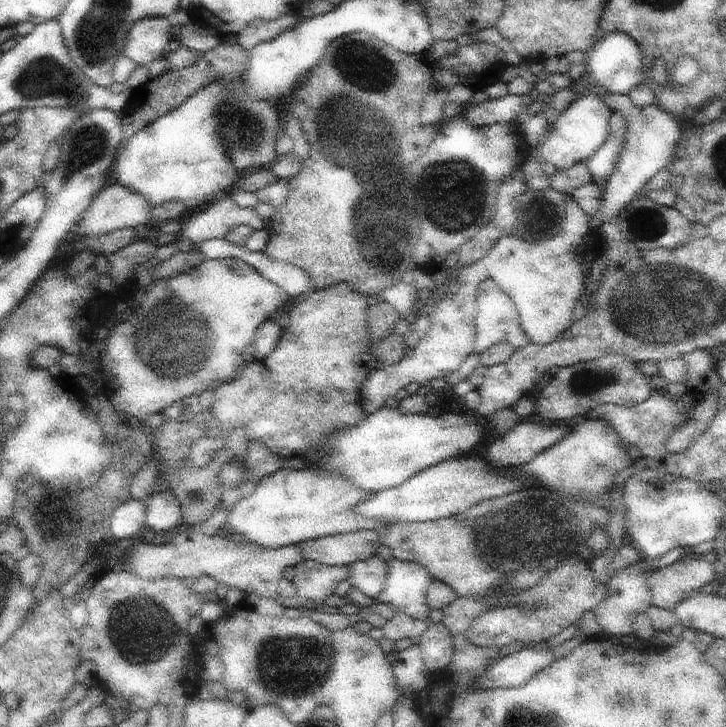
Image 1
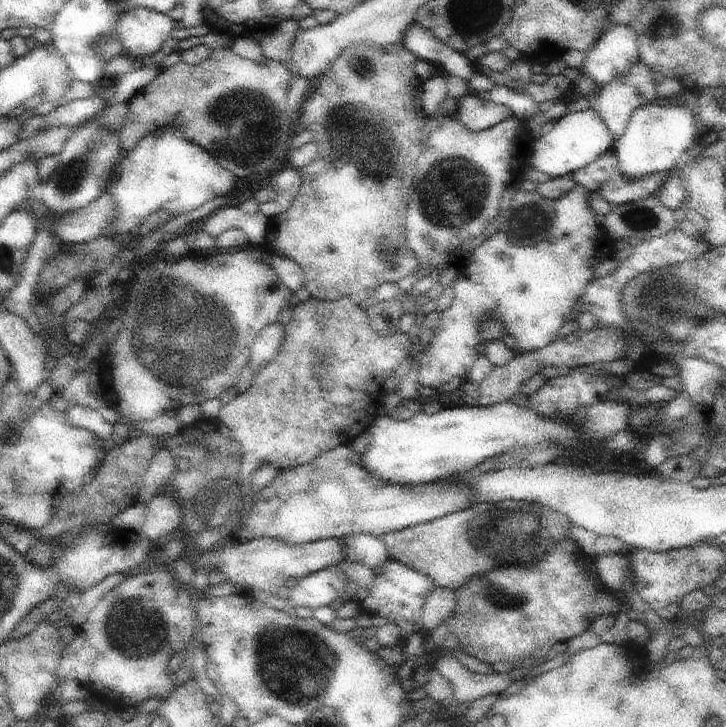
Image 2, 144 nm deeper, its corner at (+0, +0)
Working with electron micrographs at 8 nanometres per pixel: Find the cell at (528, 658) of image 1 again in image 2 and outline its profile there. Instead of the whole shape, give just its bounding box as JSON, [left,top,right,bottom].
[433,650,513,704]

